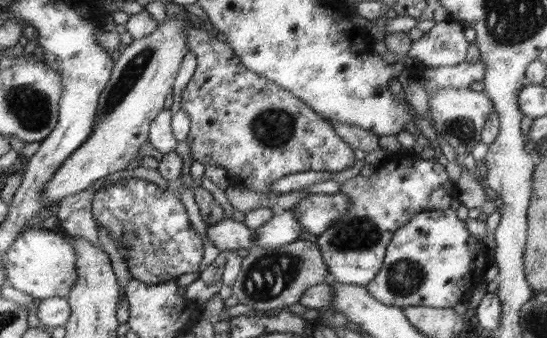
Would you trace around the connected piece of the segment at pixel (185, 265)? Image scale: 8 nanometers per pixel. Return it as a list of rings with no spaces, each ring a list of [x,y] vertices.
[[[129,176],[121,183],[111,183],[94,192],[92,213],[115,240],[133,279],[158,285],[189,273],[199,278],[204,258],[203,240],[189,221],[177,185],[160,187]]]

